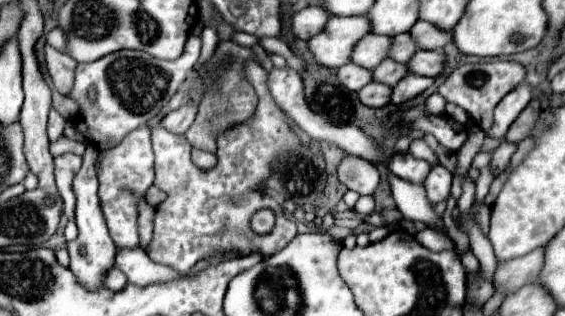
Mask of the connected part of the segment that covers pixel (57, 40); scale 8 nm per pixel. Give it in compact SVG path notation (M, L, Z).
M59 27L53 29L53 31L49 31L49 33L47 33L47 43L63 51L63 49L65 49L65 33L63 33Z

